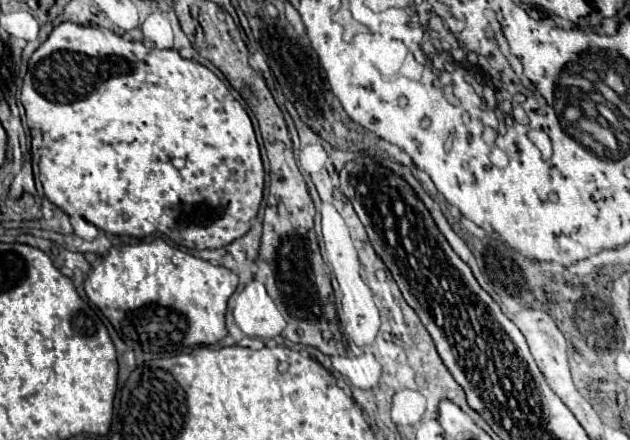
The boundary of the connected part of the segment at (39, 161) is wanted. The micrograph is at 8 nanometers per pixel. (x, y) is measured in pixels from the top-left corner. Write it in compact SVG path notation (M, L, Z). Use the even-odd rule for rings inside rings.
M62 22L60 26L52 30L48 40L32 54L30 64L28 64L28 74L24 76L20 100L26 108L26 124L32 134L30 136L32 140L31 164L34 177L42 182L46 198L54 206L64 210L68 216L72 216L70 222L74 226L76 236L84 240L94 240L102 230L106 234L116 234L116 236L128 234L134 238L144 238L154 232L160 232L178 246L184 246L190 250L214 250L214 248L222 248L230 244L232 240L244 236L250 230L252 220L258 214L258 208L262 202L262 190L264 190L264 166L260 160L260 148L258 148L254 126L250 122L248 112L230 94L226 84L206 66L182 58L176 50L146 48L142 42L126 40L100 26L80 26L72 22ZM174 158L186 160L182 170L178 170L172 164Z

